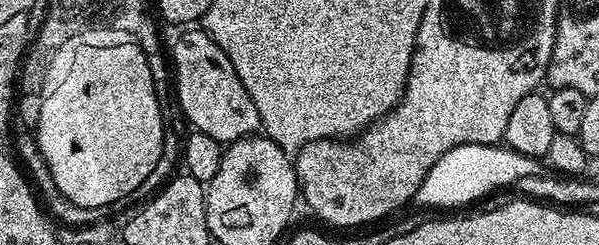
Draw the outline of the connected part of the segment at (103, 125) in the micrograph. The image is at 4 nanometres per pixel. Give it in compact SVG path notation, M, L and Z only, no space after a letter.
M117 43L109 47L79 47L74 52L75 58L67 74L60 79L59 86L42 98L39 122L34 127L35 138L53 175L53 183L57 183L57 191L61 191L65 199L77 203L77 207L103 211L106 205L115 205L122 197L130 198L131 193L149 178L157 159L161 159L162 111L151 69L143 65L139 49Z

